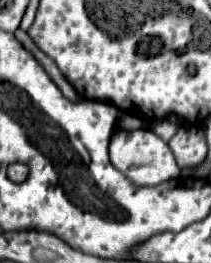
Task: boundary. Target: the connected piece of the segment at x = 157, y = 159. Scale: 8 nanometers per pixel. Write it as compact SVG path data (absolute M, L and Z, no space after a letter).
M151 130L115 132L109 142L109 158L111 164L121 174L125 174L135 186L157 186L163 184L165 180L173 180L181 176L181 168L177 166L169 146Z

